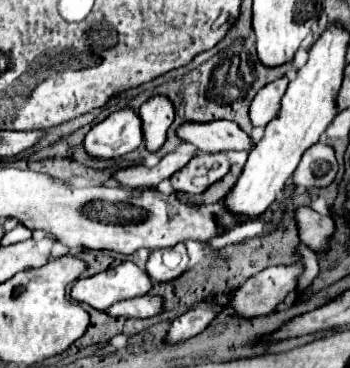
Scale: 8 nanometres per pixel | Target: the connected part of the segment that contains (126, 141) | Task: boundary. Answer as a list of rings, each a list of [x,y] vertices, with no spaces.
[[[124,108],[96,124],[84,140],[88,156],[98,160],[120,158],[142,144],[142,126],[134,110]]]

